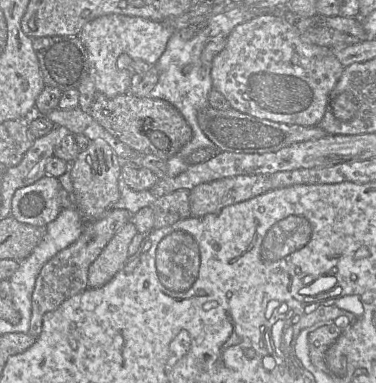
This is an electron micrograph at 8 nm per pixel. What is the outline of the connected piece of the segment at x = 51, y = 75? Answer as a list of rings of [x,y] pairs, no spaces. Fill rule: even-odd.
[[[79,36],[31,38],[46,86],[65,92],[78,89],[89,75],[88,55]]]

